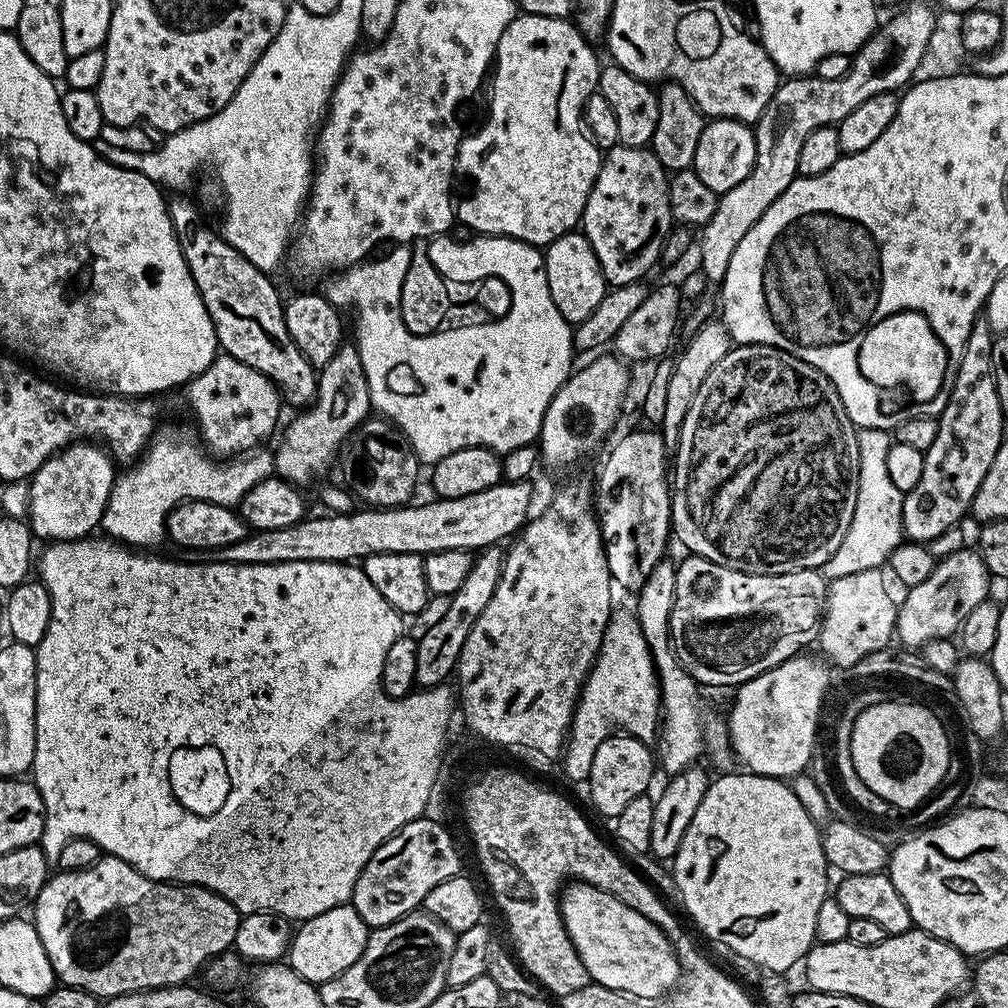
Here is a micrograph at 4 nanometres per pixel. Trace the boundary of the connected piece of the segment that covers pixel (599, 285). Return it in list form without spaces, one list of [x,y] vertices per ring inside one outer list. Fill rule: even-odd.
[[[576,230],[559,236],[552,244],[547,245],[544,265],[546,282],[550,282],[550,298],[554,298],[554,306],[558,306],[562,318],[566,318],[573,326],[590,318],[590,314],[594,314],[594,306],[602,302],[606,281],[602,274],[602,266],[588,239]]]

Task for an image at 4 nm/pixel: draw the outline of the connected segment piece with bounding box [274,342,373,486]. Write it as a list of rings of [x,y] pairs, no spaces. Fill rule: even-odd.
[[[345,342],[341,344],[338,354],[326,362],[326,366],[319,369],[317,392],[314,401],[303,409],[292,420],[292,425],[284,432],[284,437],[280,440],[280,449],[274,452],[274,468],[277,473],[288,483],[297,486],[305,486],[311,482],[315,476],[324,476],[332,468],[332,463],[337,463],[338,457],[352,431],[355,430],[362,421],[369,419],[373,411],[370,390],[366,382],[366,370],[362,366],[360,352],[355,343]]]

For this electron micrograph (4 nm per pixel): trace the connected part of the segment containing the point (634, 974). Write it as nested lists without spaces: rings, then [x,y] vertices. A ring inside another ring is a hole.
[[[583,882],[569,883],[559,893],[558,901],[565,929],[577,954],[581,956],[582,966],[588,971],[591,983],[601,984],[610,990],[629,992],[630,995],[640,996],[643,999],[667,996],[681,983],[680,960],[676,957],[672,943],[657,924],[650,922],[650,918],[638,914],[638,910],[626,906],[626,902],[614,898],[614,894]]]

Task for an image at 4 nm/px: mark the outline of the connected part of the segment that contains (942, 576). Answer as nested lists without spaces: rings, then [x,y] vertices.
[[[963,547],[954,554],[941,557],[935,566],[934,571],[931,572],[930,578],[926,578],[925,582],[920,583],[918,586],[909,589],[905,595],[906,598],[897,607],[898,615],[896,617],[895,635],[897,641],[907,649],[919,649],[924,646],[928,641],[947,639],[953,637],[960,628],[960,624],[965,620],[966,615],[978,606],[979,602],[987,599],[990,592],[990,583],[992,577],[988,573],[988,567],[985,566],[984,559],[980,556],[977,549]]]

